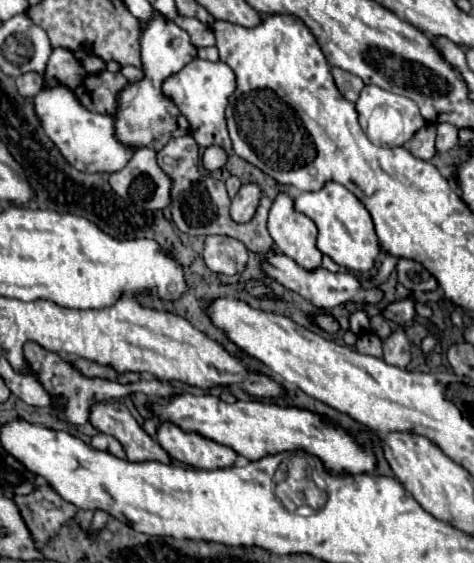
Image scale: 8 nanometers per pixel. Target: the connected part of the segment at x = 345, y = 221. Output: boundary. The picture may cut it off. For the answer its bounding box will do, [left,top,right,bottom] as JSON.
[296,182,382,272]

